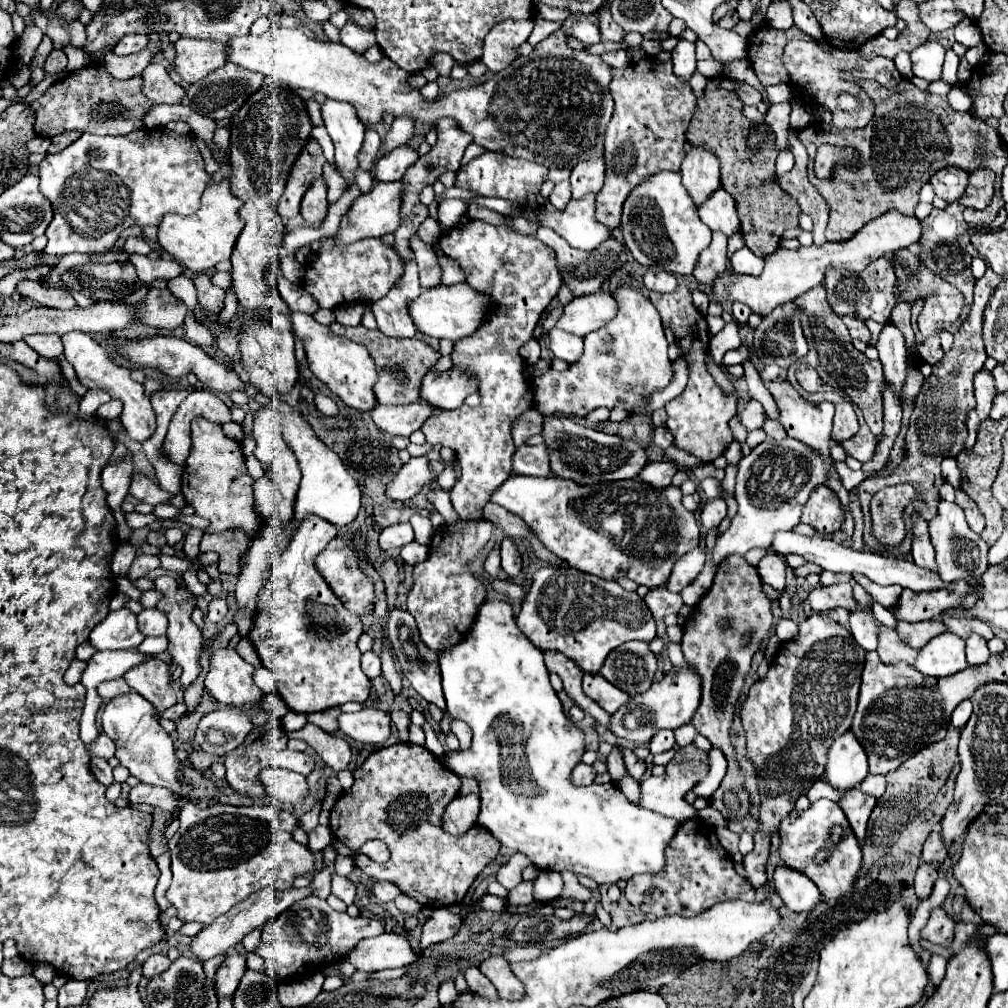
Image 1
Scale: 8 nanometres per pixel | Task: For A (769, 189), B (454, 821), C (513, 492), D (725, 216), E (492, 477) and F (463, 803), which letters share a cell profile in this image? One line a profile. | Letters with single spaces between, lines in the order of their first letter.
A
B F
C
D
E

